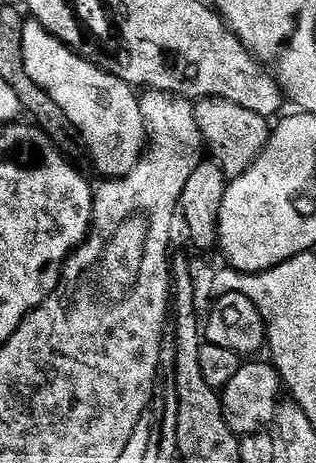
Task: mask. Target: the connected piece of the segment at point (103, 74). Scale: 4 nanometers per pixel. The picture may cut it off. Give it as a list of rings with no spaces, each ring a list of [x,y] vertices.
[[[34,19],[26,20],[23,27],[23,67],[27,75],[31,75],[31,83],[39,83],[39,87],[43,87],[43,91],[47,91],[47,95],[51,95],[51,99],[55,99],[55,103],[63,107],[67,119],[71,119],[71,123],[77,128],[83,145],[85,141],[86,147],[89,148],[98,171],[102,173],[100,176],[105,179],[120,179],[129,174],[131,167],[135,167],[143,152],[144,129],[139,97],[134,86],[122,81],[100,64],[92,65],[93,63],[90,58],[81,57],[75,50],[66,47],[58,37],[47,32],[40,22]]]

